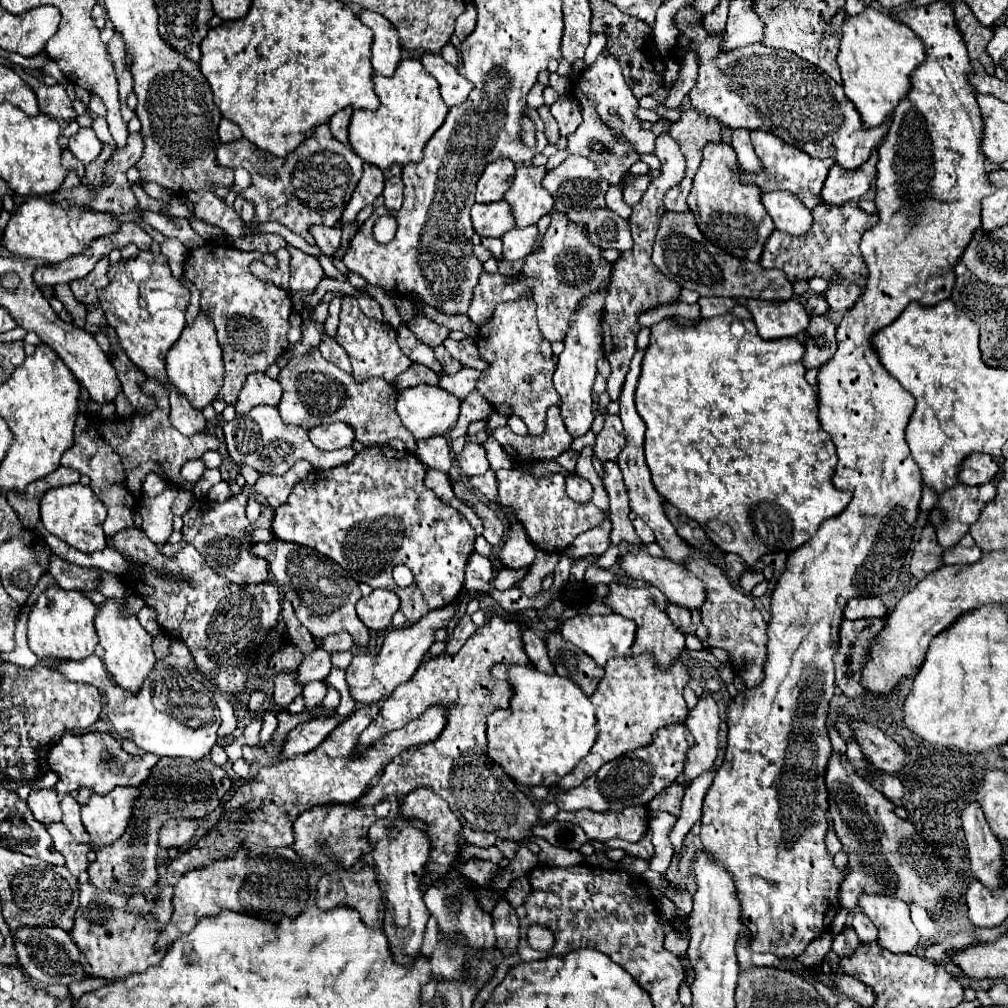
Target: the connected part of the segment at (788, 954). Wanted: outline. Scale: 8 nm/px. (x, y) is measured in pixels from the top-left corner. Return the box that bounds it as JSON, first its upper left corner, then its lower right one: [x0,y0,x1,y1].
[701,2,995,958]

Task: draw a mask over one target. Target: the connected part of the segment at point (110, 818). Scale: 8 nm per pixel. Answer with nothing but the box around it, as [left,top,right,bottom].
[81,788,139,848]

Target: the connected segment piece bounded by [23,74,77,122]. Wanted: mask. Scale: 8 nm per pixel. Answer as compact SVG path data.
M23 74L25 82L31 84L31 88L37 94L39 100L39 110L43 114L53 116L57 122L71 122L77 114L73 110L73 104L65 92L65 88L61 84L55 86L45 86L37 76L33 74Z

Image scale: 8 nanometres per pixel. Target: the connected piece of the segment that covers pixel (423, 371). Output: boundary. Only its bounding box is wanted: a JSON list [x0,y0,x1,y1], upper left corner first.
[395,364,439,390]

